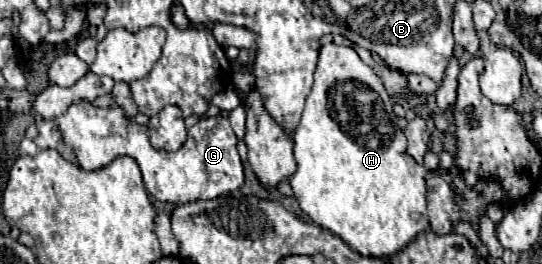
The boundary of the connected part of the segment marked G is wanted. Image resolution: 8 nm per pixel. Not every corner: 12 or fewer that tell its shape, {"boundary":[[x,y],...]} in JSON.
{"boundary":[[119,105],[55,121],[81,169],[129,155],[147,191],[179,205],[243,185],[237,137],[205,117],[175,153]]}

